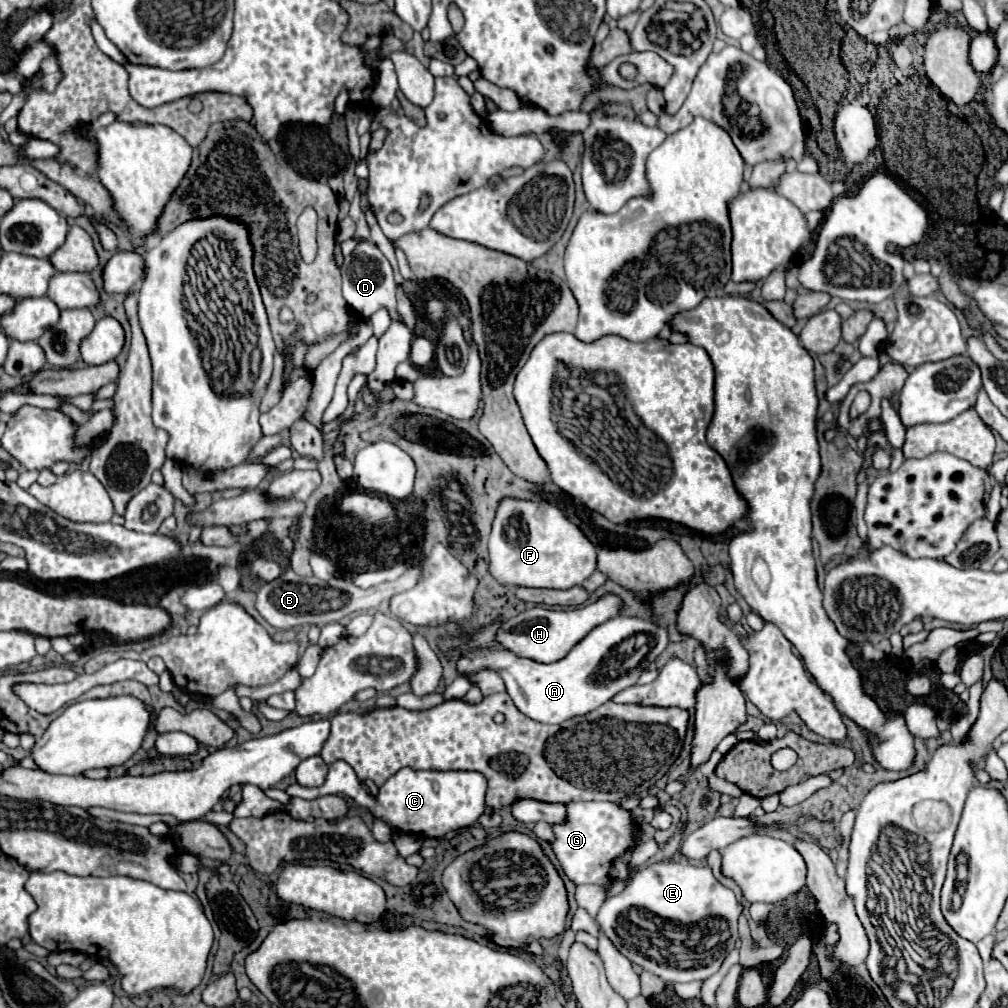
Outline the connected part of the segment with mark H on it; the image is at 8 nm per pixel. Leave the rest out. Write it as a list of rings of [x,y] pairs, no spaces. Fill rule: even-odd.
[[[606,593],[588,605],[580,605],[576,609],[566,609],[566,611],[554,611],[536,605],[532,609],[514,615],[510,621],[504,619],[500,629],[496,631],[496,641],[502,645],[502,649],[520,655],[524,659],[536,659],[536,663],[556,663],[556,659],[564,659],[564,655],[568,655],[568,651],[576,643],[580,643],[580,639],[584,639],[588,631],[620,615],[622,611],[624,611],[622,597],[614,593]]]

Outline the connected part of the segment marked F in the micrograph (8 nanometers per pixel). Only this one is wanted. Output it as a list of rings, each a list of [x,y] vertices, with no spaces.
[[[500,499],[488,539],[490,573],[502,585],[568,589],[580,585],[596,569],[596,547],[548,501]]]

